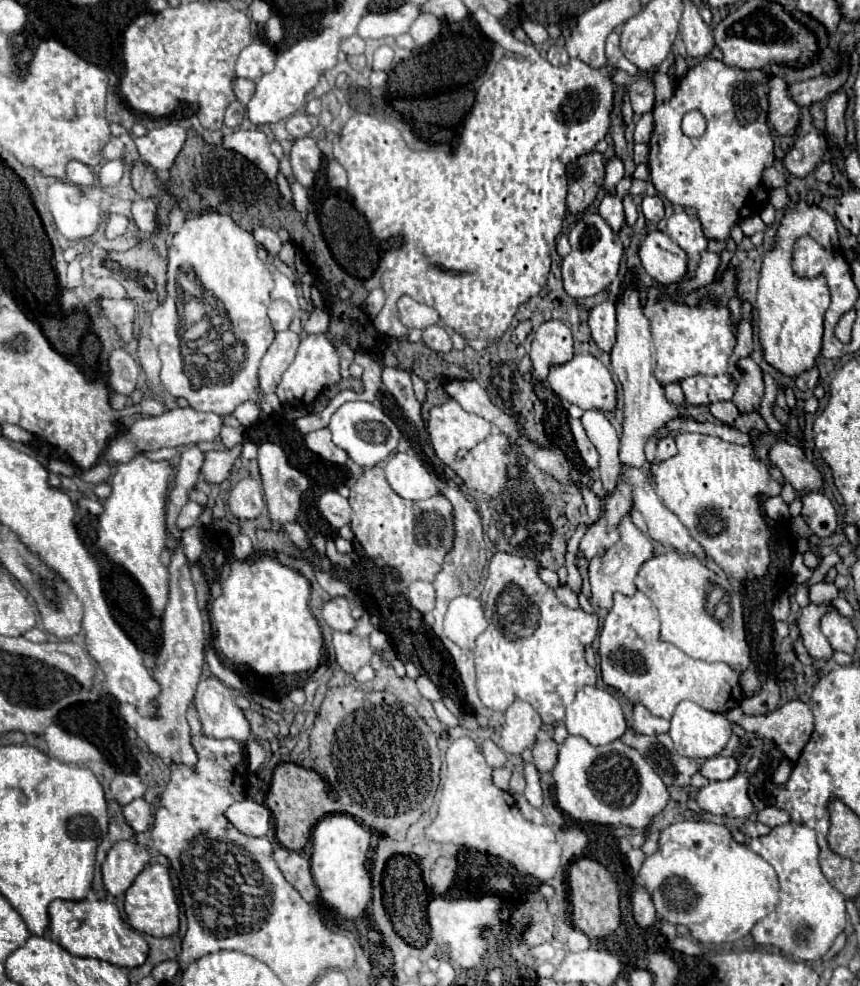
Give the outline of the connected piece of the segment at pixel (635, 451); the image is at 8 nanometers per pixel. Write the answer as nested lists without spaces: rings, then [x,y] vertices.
[[[626,286],[622,296],[616,302],[616,342],[610,350],[610,364],[616,372],[622,388],[624,388],[624,436],[620,440],[620,462],[622,466],[642,468],[646,464],[644,458],[644,444],[652,432],[666,424],[666,420],[680,418],[678,408],[674,408],[664,398],[664,388],[654,378],[656,368],[656,352],[650,334],[650,322],[642,312],[640,292],[634,286]]]

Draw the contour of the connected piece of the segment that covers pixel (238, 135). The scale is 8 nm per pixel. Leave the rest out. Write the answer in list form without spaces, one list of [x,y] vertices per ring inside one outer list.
[[[250,128],[250,130],[234,130],[228,136],[224,136],[224,146],[246,156],[252,164],[256,164],[270,180],[272,188],[278,192],[276,176],[280,170],[278,158],[270,152],[268,140],[260,128]]]

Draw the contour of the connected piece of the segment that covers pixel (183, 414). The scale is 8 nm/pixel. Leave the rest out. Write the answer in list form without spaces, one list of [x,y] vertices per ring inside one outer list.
[[[174,408],[166,414],[152,416],[152,418],[138,418],[124,434],[116,436],[106,452],[104,460],[112,464],[124,464],[130,462],[134,456],[142,452],[152,452],[158,448],[176,448],[176,446],[186,446],[186,444],[196,444],[202,440],[214,440],[220,434],[222,428],[222,418],[210,412],[196,412],[194,408]]]

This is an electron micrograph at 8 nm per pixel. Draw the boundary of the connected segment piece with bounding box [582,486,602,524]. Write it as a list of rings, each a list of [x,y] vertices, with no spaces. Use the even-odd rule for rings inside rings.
[[[582,486],[582,492],[584,492],[584,502],[586,502],[586,508],[588,508],[590,522],[594,524],[594,522],[600,520],[600,516],[602,516],[602,502],[592,494],[590,488],[584,488],[584,486]]]

